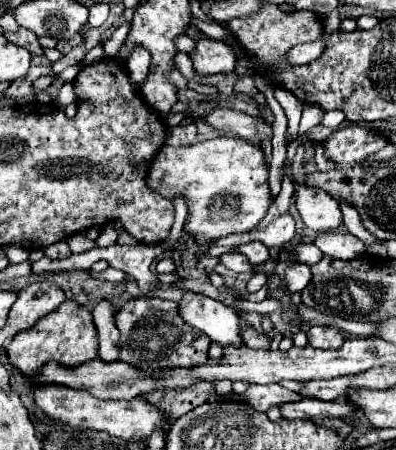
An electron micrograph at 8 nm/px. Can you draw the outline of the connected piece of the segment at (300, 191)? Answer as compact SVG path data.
M290 171L288 175L292 177L294 201L304 225L316 233L336 229L342 221L342 211L338 201L330 199L330 195L326 195L324 191L302 185L298 181L298 173Z

